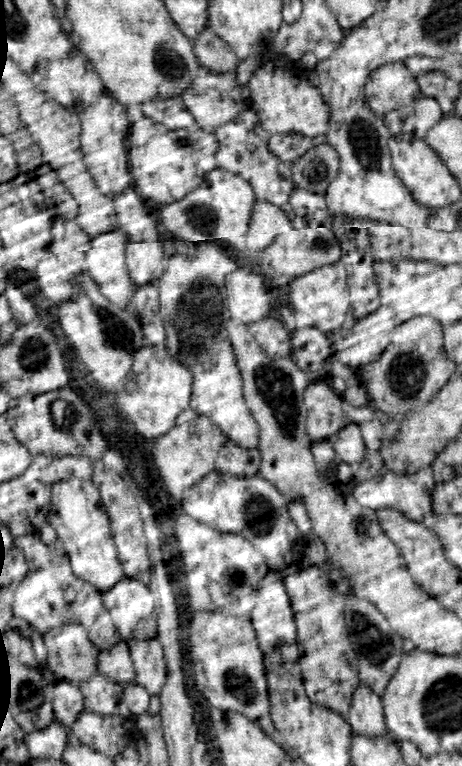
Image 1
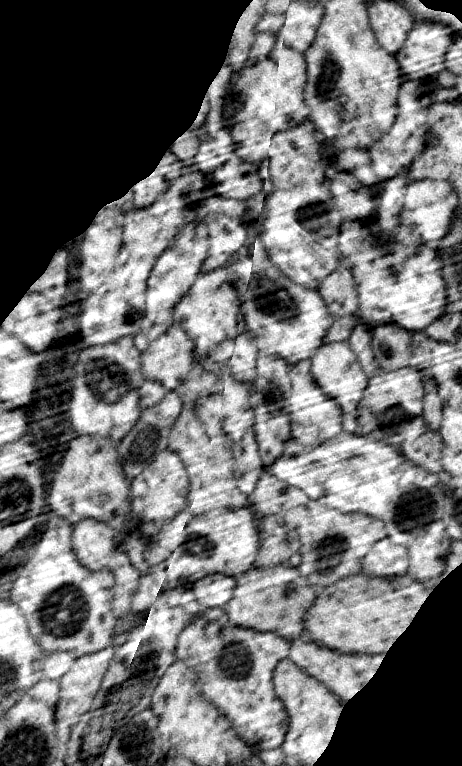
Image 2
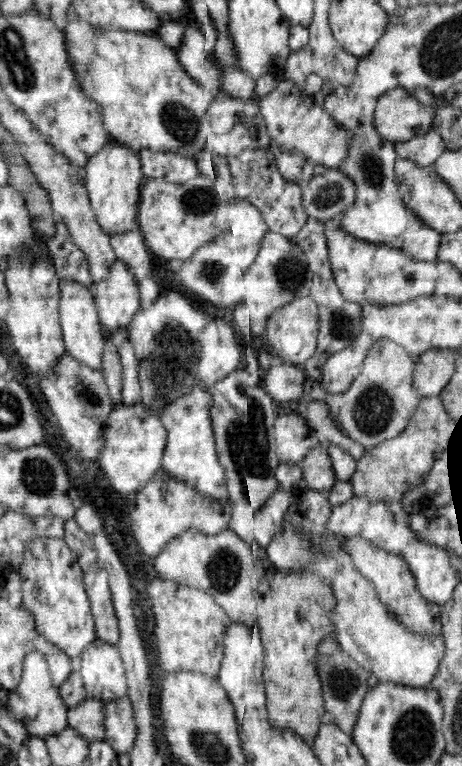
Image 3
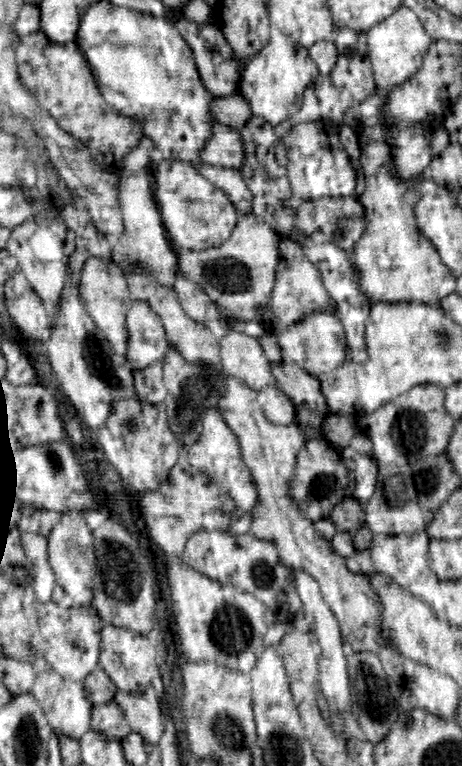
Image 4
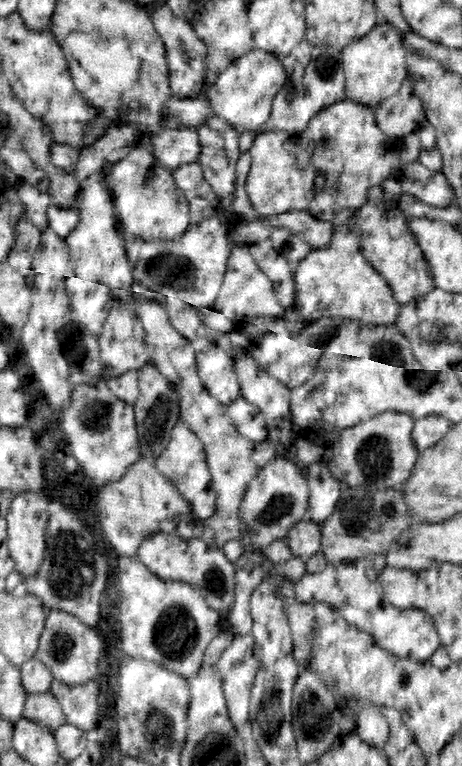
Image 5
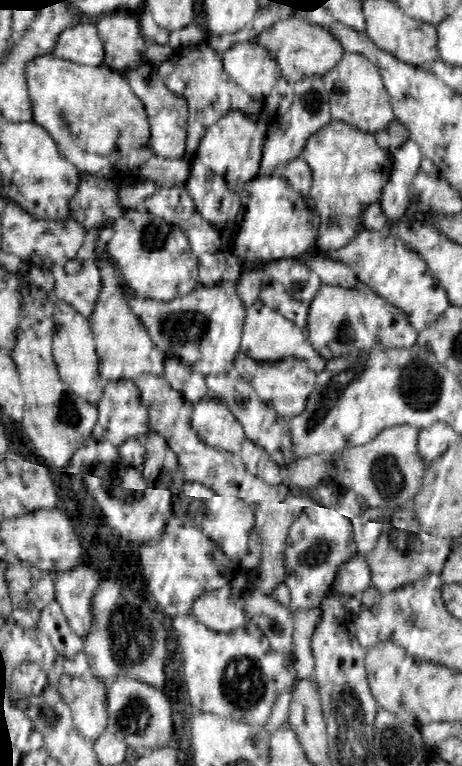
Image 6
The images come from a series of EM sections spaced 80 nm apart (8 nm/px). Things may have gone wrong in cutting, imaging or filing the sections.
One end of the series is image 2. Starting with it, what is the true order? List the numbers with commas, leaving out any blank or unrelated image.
2, 6, 5, 4, 1, 3

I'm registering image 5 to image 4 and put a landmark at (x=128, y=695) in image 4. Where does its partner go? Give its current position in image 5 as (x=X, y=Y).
(x=68, y=689)

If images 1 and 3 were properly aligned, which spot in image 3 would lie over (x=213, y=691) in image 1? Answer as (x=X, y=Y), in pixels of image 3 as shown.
(x=179, y=748)

